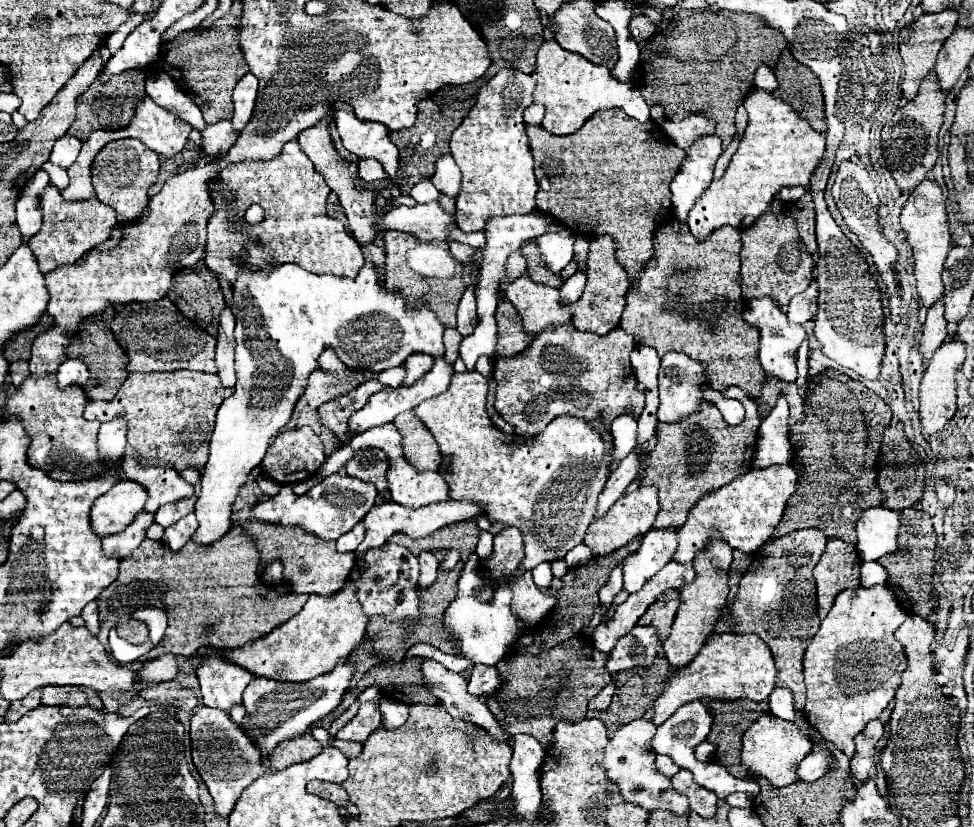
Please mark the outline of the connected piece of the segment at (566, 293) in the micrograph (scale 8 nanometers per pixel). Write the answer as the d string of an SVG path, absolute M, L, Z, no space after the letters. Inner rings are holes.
M575 272L575 274L559 288L561 302L563 302L563 304L573 304L573 302L581 296L581 292L583 292L583 288L585 288L585 282L587 282L585 272Z

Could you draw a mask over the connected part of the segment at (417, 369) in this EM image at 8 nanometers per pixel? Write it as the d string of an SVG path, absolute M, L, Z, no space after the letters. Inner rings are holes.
M411 354L409 360L405 360L405 380L403 384L415 384L419 378L423 378L429 368L433 366L433 358L427 354Z

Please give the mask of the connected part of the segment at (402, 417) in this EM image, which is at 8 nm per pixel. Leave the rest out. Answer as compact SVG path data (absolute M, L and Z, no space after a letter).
M413 410L399 414L393 424L397 426L401 440L403 440L403 452L407 462L417 472L437 470L441 464L441 452L433 438L433 434L421 424L421 420L415 420Z

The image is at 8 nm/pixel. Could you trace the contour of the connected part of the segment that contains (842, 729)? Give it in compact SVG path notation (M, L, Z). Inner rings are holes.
M887 586L845 590L819 626L803 656L807 686L807 722L841 752L853 756L853 738L869 720L879 718L895 696L899 676L905 670L905 652L893 638L905 612ZM839 666L839 668L837 668Z

